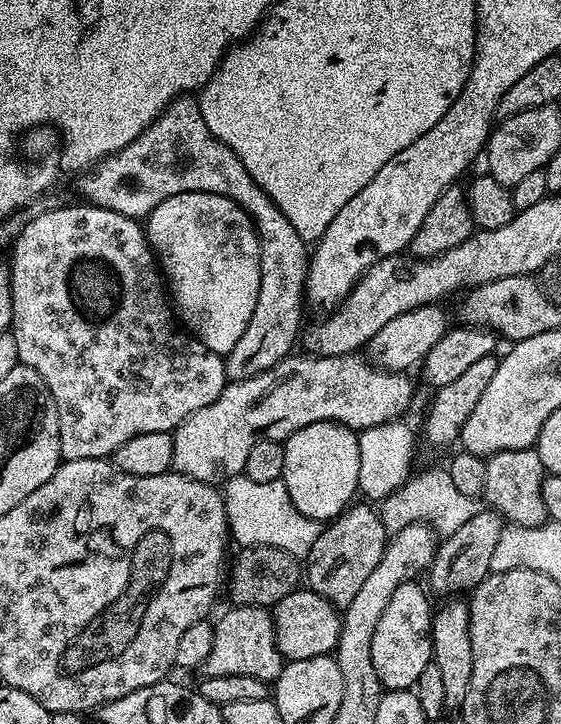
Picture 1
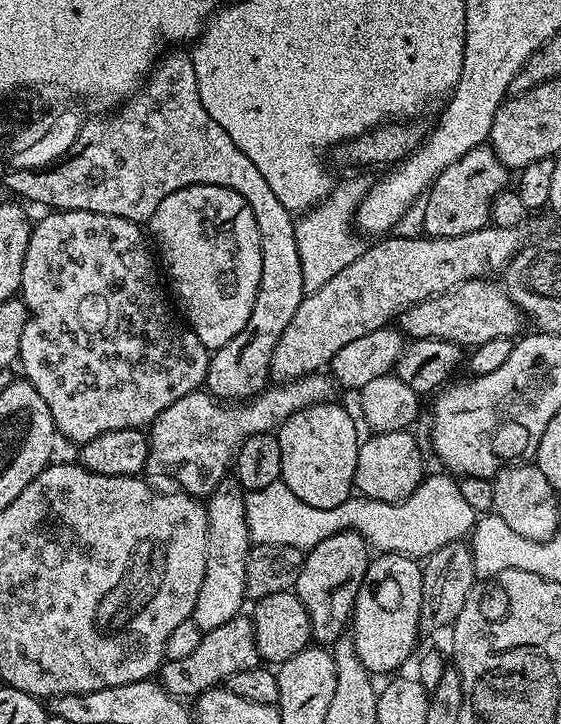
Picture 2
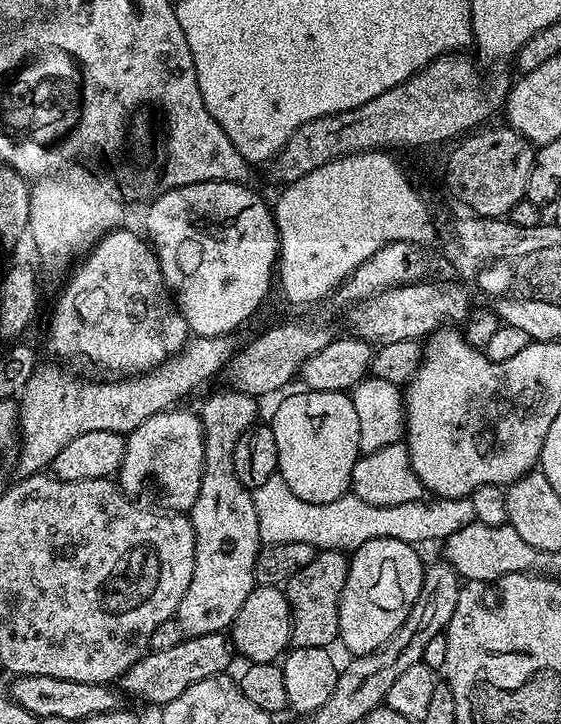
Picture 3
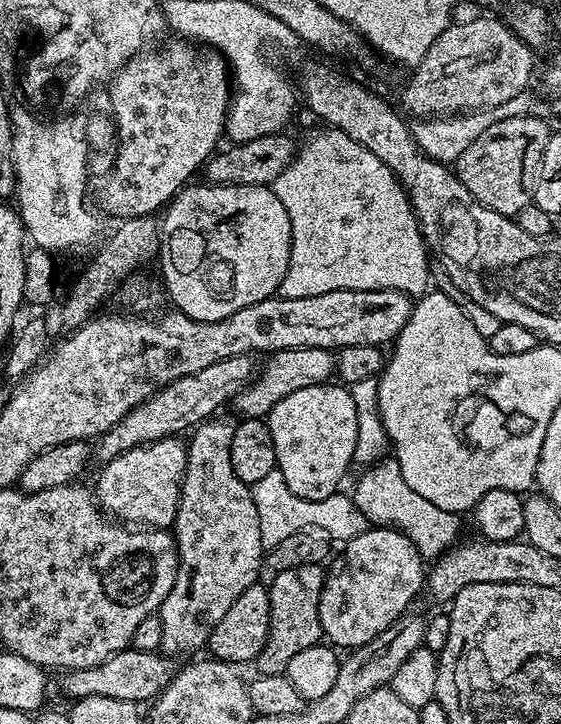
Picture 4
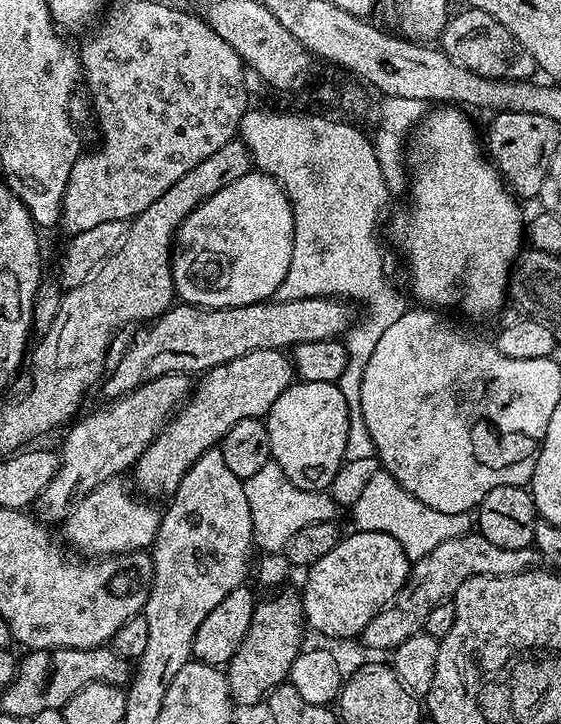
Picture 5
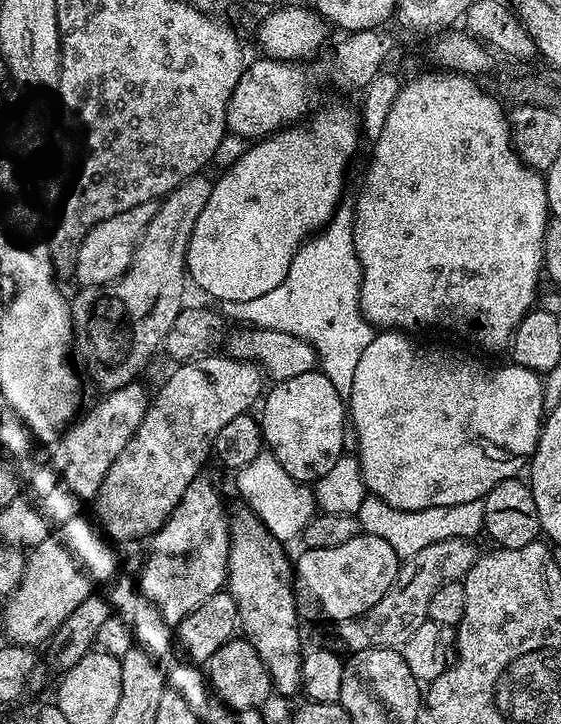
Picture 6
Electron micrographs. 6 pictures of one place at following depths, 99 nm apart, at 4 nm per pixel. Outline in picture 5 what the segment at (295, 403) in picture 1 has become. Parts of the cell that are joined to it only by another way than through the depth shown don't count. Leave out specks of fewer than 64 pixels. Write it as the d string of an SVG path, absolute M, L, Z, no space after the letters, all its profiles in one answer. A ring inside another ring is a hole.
M117 478L102 482L86 498L82 498L74 507L69 510L67 516L62 521L64 528L63 539L69 545L73 544L75 551L84 558L99 558L101 556L117 556L120 552L142 552L151 549L152 543L156 541L156 535L160 529L161 509L155 508L155 503L141 498L134 491L133 485L127 479Z

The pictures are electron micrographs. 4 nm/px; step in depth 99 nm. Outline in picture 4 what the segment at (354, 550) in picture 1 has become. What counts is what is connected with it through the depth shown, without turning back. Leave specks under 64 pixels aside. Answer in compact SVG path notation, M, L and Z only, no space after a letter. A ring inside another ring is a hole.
M315 564L282 570L271 577L272 584L267 585L270 594L270 630L264 649L254 661L254 667L257 668L255 671L259 675L285 675L290 666L290 658L294 658L298 650L307 650L309 646L321 643L324 631L318 618L318 602L325 575L325 565Z

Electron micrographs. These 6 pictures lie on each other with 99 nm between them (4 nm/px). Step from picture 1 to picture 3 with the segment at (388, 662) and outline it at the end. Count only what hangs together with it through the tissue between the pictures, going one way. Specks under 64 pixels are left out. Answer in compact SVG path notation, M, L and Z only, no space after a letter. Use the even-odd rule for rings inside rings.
M374 538L362 546L358 546L351 553L348 562L346 582L340 591L338 602L338 637L339 643L344 643L344 648L353 657L365 656L382 647L389 638L396 633L406 622L406 614L414 606L418 594L422 590L425 561L420 561L420 556L413 545L402 542L398 538Z

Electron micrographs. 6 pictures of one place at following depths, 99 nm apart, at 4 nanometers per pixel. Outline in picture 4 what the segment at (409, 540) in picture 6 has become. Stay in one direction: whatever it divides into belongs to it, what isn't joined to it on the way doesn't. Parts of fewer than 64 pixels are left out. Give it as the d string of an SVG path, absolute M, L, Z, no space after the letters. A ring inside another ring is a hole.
M395 458L382 459L377 464L369 465L363 472L352 490L351 498L371 525L393 527L401 531L414 542L415 548L426 560L437 559L455 545L461 517L427 502L426 498L411 490L402 478L402 468Z

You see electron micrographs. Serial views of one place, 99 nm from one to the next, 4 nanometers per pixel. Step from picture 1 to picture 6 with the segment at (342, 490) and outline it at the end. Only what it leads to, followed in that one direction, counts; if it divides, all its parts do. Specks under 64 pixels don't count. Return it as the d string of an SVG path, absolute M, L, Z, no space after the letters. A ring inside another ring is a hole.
M319 370L307 372L298 374L298 378L273 383L263 397L262 408L263 404L262 427L267 451L271 452L274 458L278 458L282 470L286 470L286 474L290 474L290 478L311 485L330 473L340 456L345 455L346 400L345 397L338 394L338 390L334 390L334 382L330 382L330 378L326 378L323 372Z

